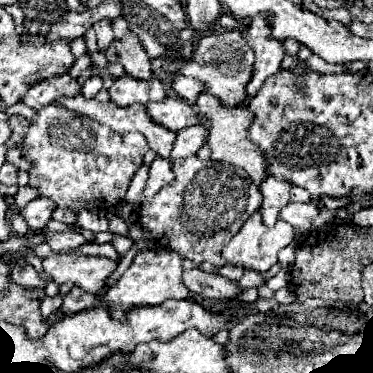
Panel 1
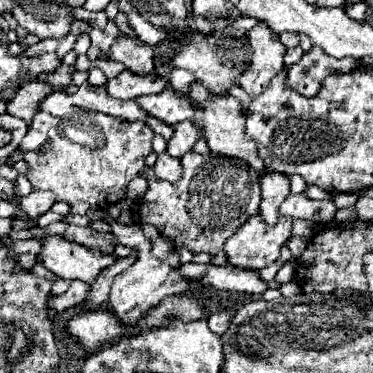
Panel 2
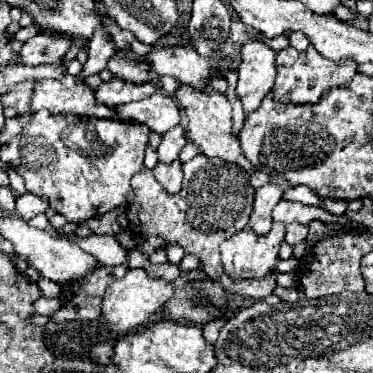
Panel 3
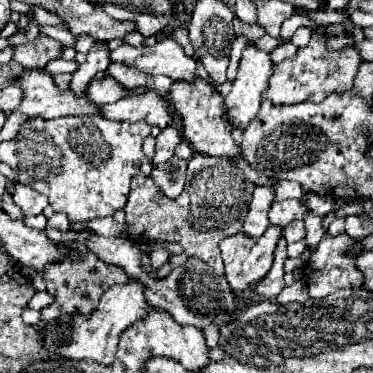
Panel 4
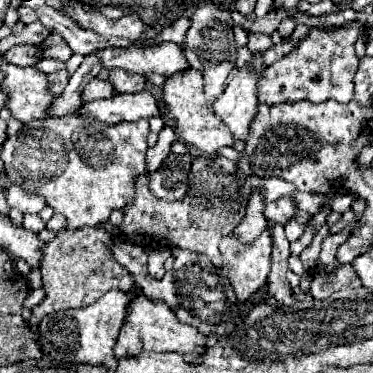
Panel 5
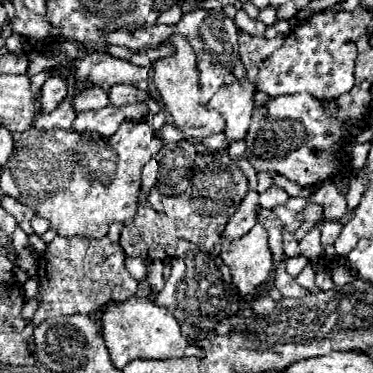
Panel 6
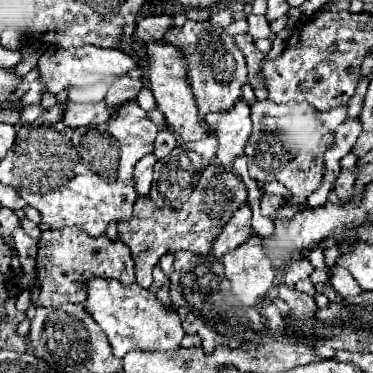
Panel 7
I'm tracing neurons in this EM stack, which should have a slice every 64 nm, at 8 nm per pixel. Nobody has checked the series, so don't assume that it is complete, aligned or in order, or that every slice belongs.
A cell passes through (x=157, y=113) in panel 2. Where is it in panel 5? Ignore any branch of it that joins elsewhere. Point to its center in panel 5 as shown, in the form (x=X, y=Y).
(x=136, y=106)

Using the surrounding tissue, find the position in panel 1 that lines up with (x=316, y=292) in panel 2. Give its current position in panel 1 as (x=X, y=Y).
(x=312, y=298)

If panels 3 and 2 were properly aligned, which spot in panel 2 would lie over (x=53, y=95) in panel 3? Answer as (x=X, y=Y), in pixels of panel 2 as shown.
(x=49, y=101)

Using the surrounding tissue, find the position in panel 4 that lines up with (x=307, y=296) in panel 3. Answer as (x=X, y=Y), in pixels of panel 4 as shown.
(x=307, y=296)

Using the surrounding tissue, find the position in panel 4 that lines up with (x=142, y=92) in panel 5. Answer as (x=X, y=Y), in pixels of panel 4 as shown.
(x=142, y=92)

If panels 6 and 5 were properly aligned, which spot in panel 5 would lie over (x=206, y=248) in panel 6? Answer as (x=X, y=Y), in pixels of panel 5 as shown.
(x=207, y=257)

